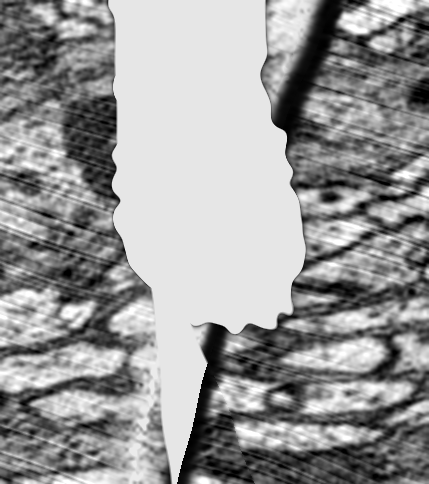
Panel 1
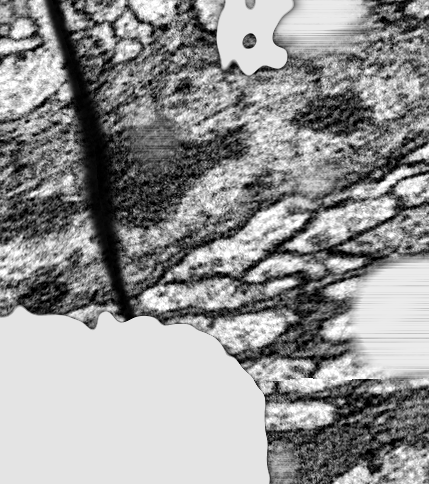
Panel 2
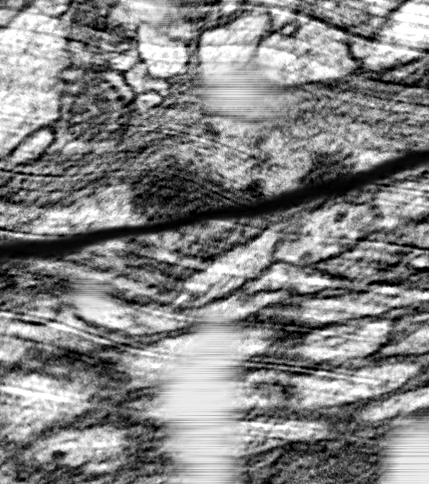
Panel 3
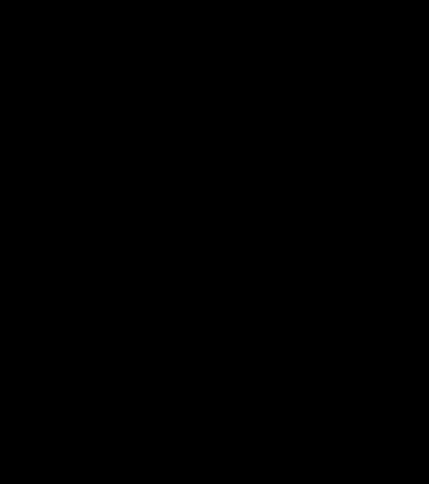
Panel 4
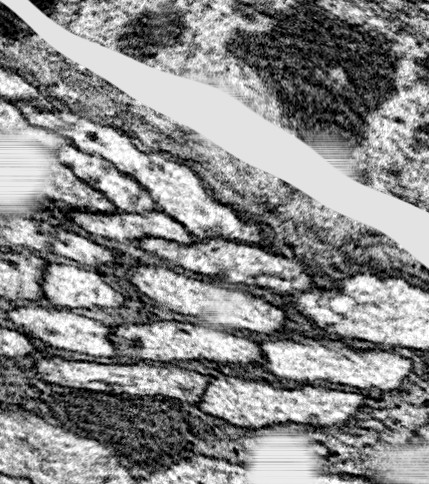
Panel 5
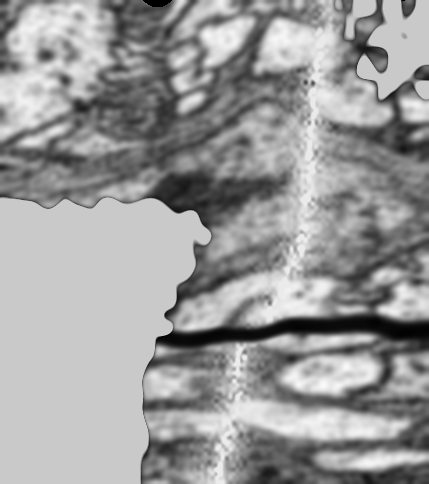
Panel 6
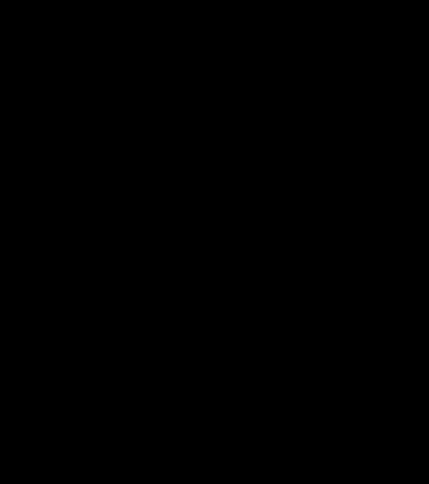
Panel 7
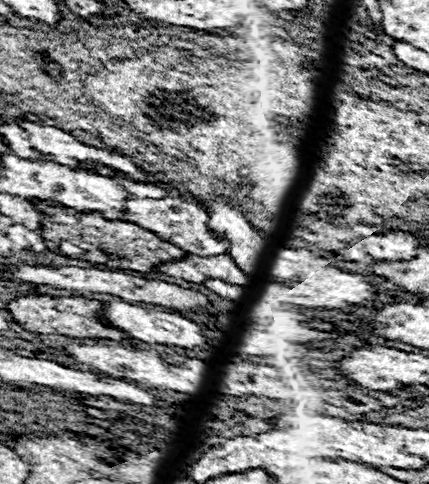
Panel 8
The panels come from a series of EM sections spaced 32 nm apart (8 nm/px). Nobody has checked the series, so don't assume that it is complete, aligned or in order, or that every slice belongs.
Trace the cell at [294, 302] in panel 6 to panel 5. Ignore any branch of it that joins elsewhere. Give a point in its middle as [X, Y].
[127, 195]

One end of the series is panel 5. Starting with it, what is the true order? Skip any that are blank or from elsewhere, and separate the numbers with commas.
5, 1, 2, 8, 3, 6

